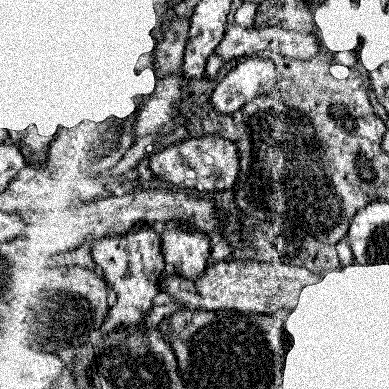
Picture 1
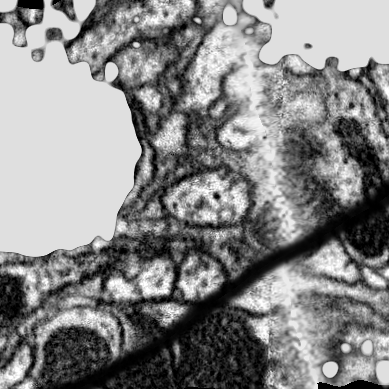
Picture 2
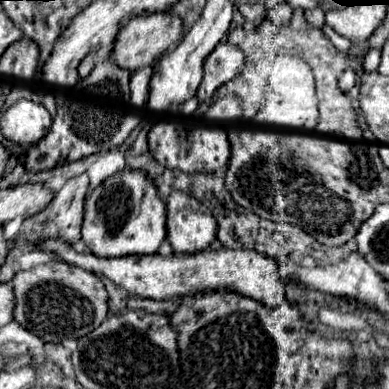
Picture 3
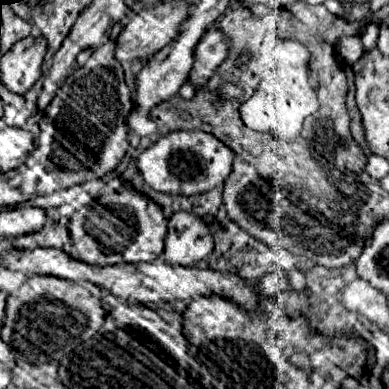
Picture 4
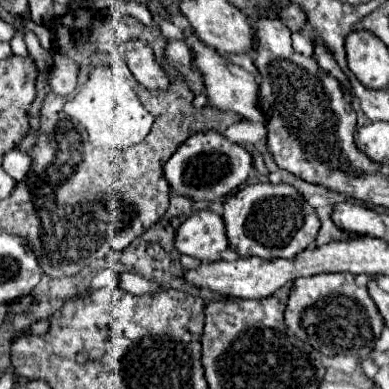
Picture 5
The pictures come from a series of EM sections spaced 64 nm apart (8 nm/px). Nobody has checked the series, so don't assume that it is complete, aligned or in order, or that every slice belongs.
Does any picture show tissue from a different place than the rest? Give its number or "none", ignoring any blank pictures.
none

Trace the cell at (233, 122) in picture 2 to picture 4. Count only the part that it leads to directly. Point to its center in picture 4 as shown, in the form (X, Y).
(229, 92)

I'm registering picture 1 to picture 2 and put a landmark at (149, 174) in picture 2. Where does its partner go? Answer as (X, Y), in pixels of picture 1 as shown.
(135, 136)

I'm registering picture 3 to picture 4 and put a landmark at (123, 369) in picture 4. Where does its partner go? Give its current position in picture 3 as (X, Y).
(122, 368)

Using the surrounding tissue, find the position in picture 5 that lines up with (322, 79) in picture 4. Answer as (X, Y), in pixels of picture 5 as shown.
(63, 80)

